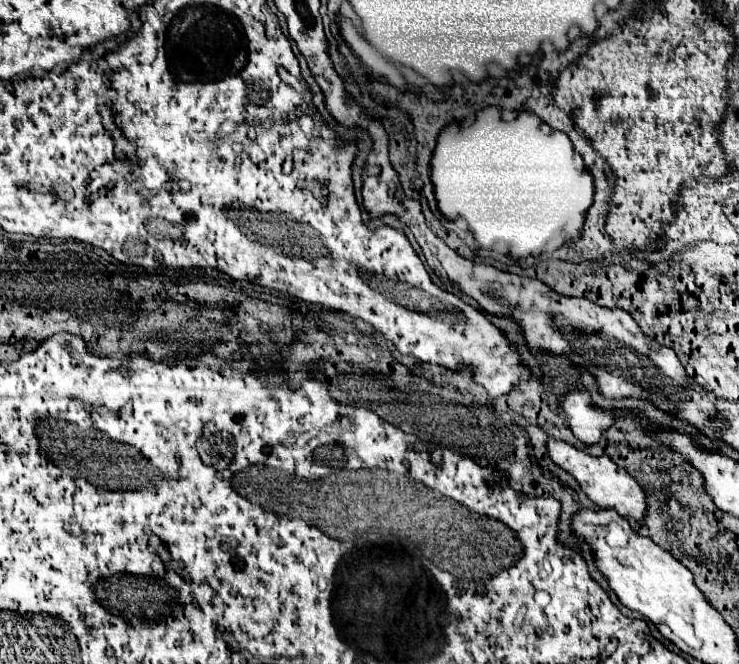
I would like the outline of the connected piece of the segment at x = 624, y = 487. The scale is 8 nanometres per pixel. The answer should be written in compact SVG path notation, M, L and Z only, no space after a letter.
M549 438L547 440L547 456L565 472L569 472L581 486L581 490L589 496L589 500L593 504L597 504L599 508L615 508L617 514L625 516L625 518L637 518L641 520L643 512L645 512L645 494L641 490L641 486L635 482L635 478L631 478L627 474L625 468L617 466L607 454L603 456L591 456L583 450L577 450L575 446L563 442L563 440L555 440Z

